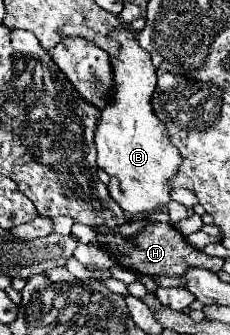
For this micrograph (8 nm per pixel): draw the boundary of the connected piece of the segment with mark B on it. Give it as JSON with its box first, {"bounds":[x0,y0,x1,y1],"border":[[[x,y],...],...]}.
{"bounds":[94,29,182,215],"border":[[[118,29],[112,33],[112,37],[122,43],[120,55],[112,59],[114,67],[114,101],[102,109],[100,121],[96,127],[94,143],[98,151],[98,167],[102,167],[110,175],[108,191],[112,199],[122,207],[128,215],[144,215],[158,207],[164,207],[170,203],[170,177],[174,177],[182,165],[180,151],[166,139],[166,127],[164,123],[154,115],[154,109],[150,105],[154,87],[156,87],[156,69],[150,63],[150,55],[138,45],[138,41],[132,39],[132,35],[124,29]]]}

